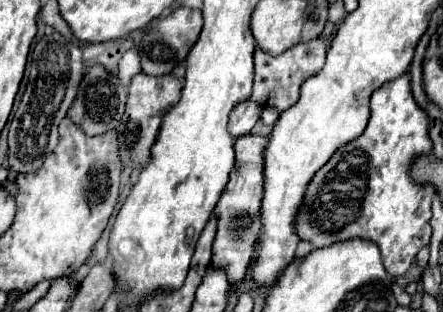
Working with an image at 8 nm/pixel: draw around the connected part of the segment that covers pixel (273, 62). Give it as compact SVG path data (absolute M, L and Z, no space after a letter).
M317 36L307 44L295 44L293 48L289 48L289 52L281 52L281 56L269 56L269 52L261 52L261 48L257 48L251 98L261 106L273 106L279 112L287 110L299 100L301 82L311 74L319 72L319 68L325 64L325 52L327 52L327 44L323 36Z

